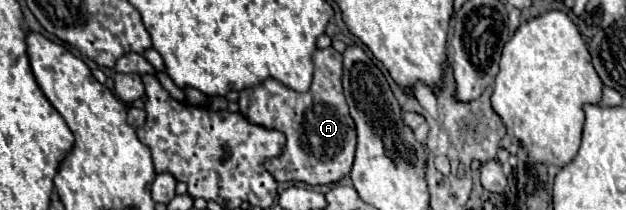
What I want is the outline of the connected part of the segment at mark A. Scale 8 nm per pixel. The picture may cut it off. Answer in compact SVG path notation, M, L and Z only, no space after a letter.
M332 46L312 54L314 80L308 92L298 94L282 86L274 78L244 88L238 94L240 112L252 122L266 128L276 128L286 134L286 150L280 158L266 160L268 172L276 182L304 182L310 186L340 182L350 174L356 152L354 120L348 114L342 94L342 54Z

